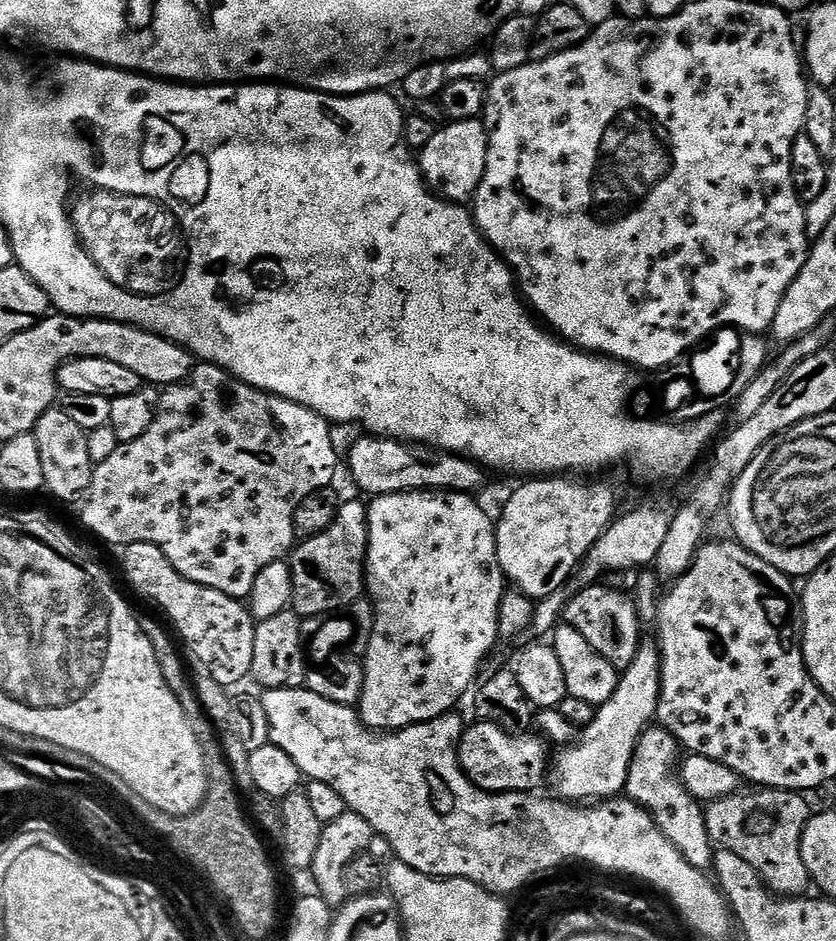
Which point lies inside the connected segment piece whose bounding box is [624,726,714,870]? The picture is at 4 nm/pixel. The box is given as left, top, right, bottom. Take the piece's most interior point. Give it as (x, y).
(653, 783)

